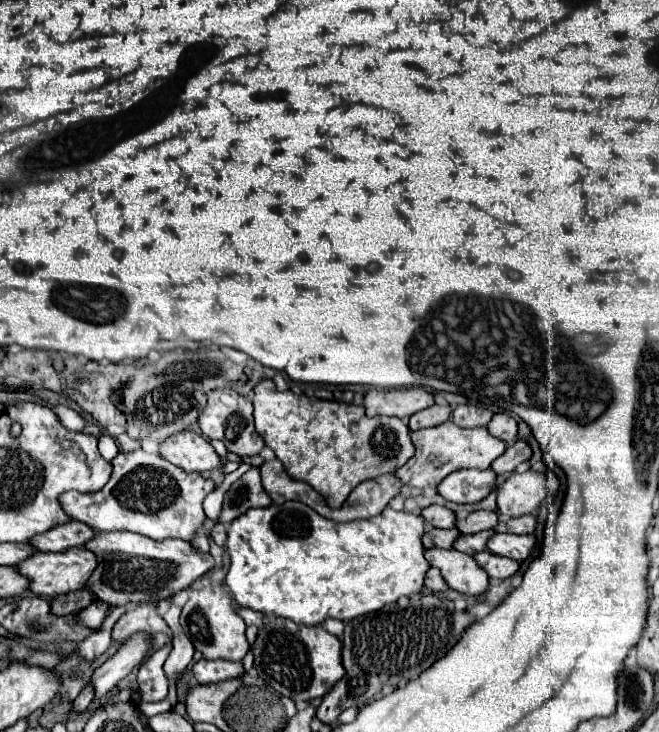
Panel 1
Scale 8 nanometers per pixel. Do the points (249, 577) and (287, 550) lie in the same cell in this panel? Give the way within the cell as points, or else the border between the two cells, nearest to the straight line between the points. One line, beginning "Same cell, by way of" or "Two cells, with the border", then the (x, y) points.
Same cell, by way of (255, 577)

